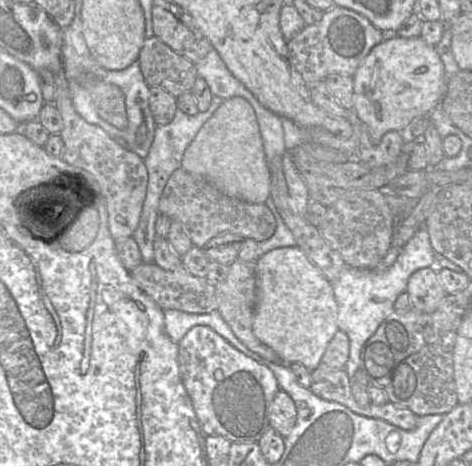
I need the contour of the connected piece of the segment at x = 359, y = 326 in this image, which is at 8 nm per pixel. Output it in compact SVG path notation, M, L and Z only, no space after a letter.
M422 226L401 249L390 267L380 270L346 266L338 278L331 282L338 308L337 325L349 338L349 357L344 370L350 380L359 368L363 346L394 310L395 300L401 293L406 292L410 276L419 269L434 266L435 261L436 252L431 246L426 227Z

